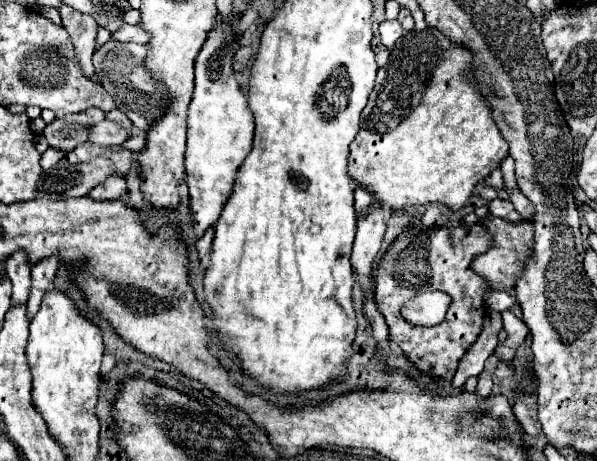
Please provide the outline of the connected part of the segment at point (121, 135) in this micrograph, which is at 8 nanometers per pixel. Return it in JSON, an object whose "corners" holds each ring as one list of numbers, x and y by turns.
{"corners":[[102,120,100,124,94,124,94,126,90,128,90,138,88,138,88,142,98,144,98,146,120,146,120,144,124,144,130,136,132,136,132,134,130,134,126,128,118,126,116,122,112,122,112,120]]}

